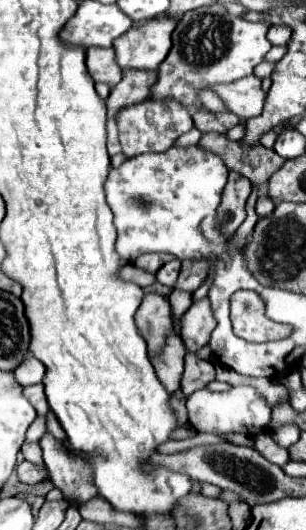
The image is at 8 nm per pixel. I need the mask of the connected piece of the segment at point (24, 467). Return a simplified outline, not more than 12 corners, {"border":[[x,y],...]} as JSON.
{"border":[[23,461],[17,467],[19,481],[35,485],[45,479],[41,467]]}

